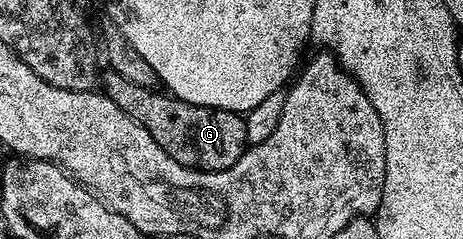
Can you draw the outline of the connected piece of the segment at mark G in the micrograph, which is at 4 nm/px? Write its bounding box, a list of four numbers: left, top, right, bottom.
[103,71,247,173]

